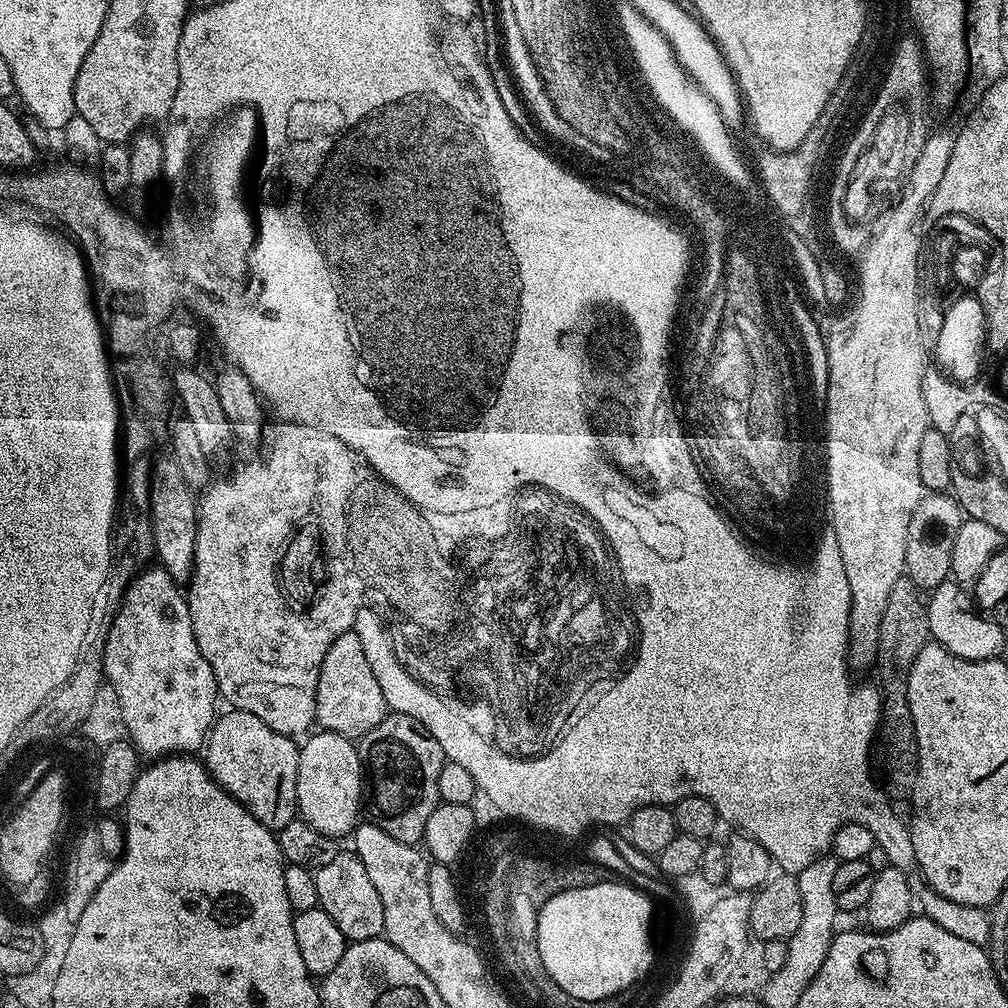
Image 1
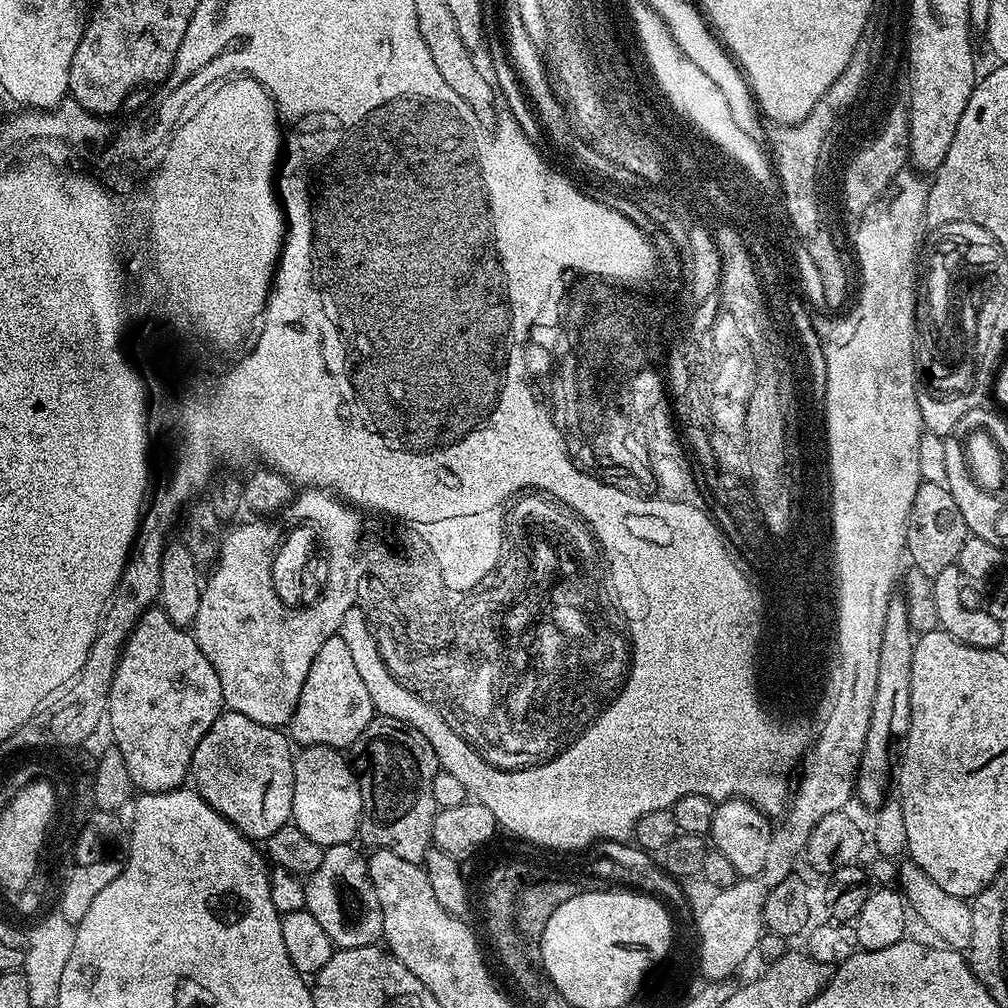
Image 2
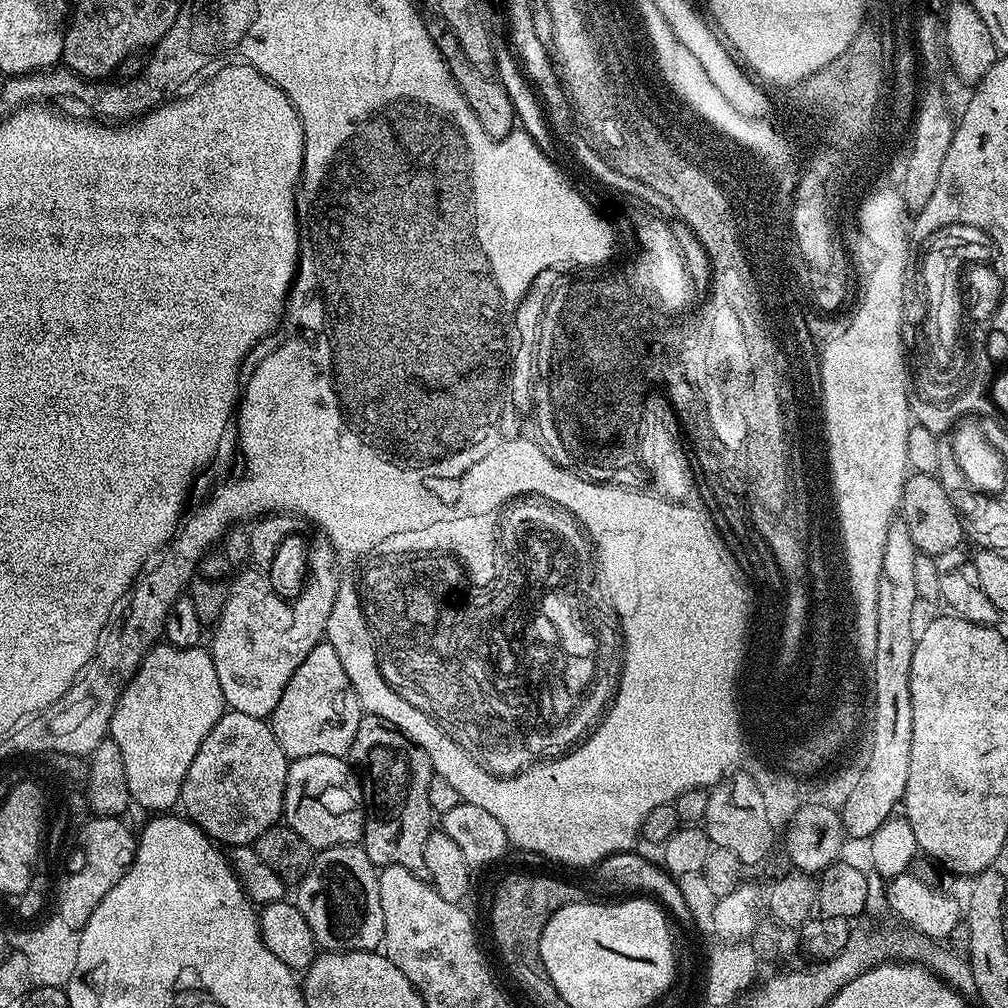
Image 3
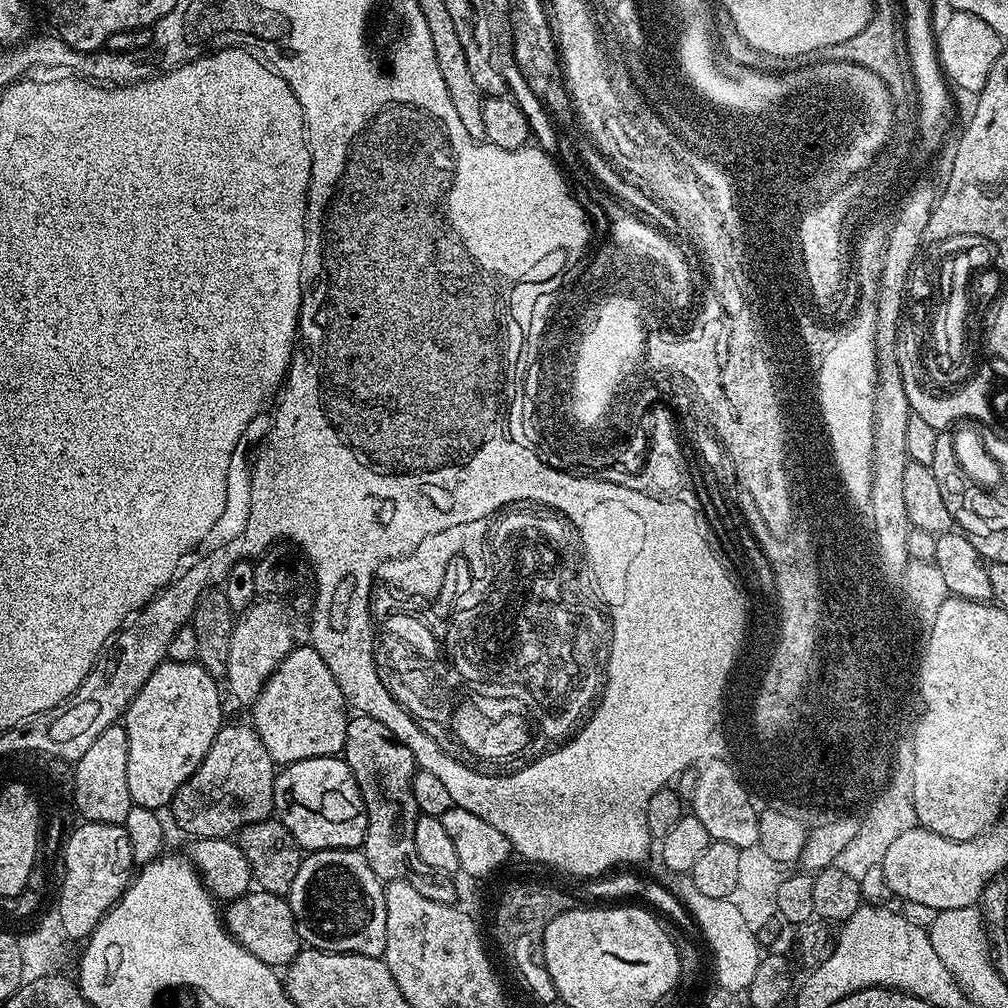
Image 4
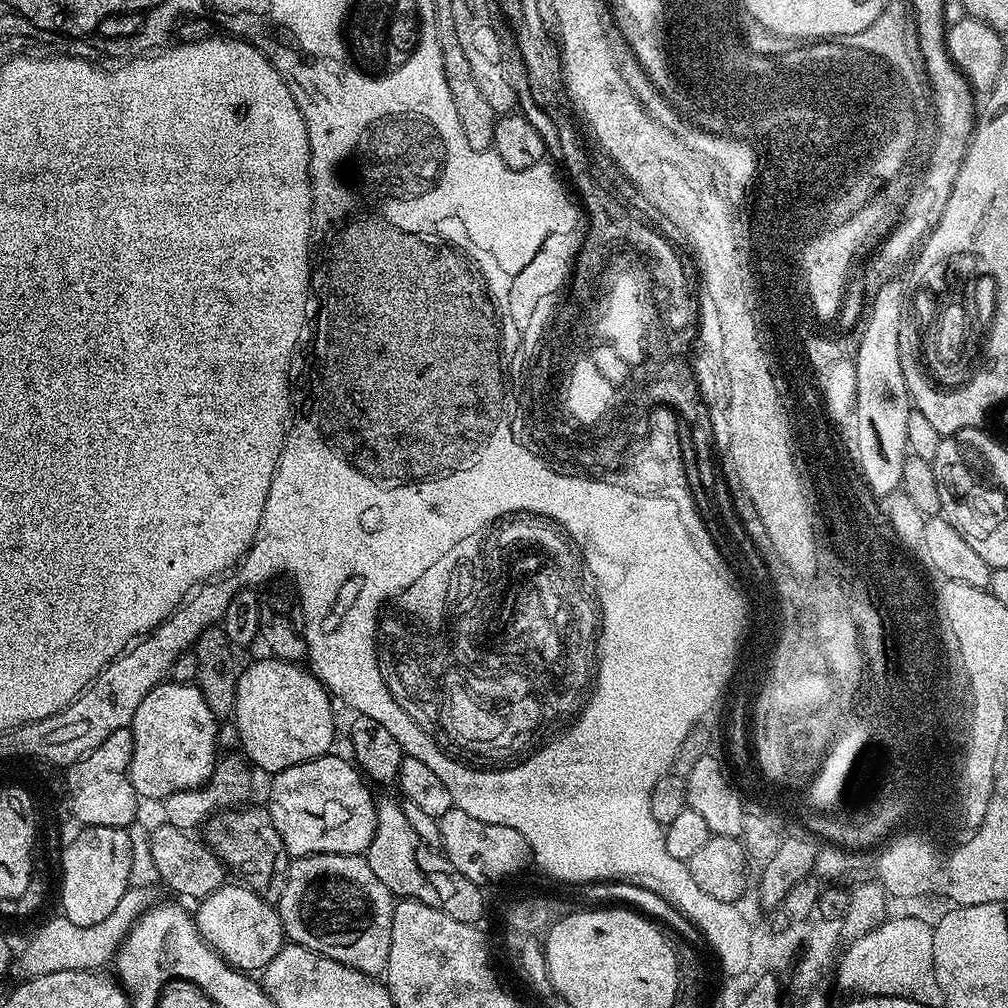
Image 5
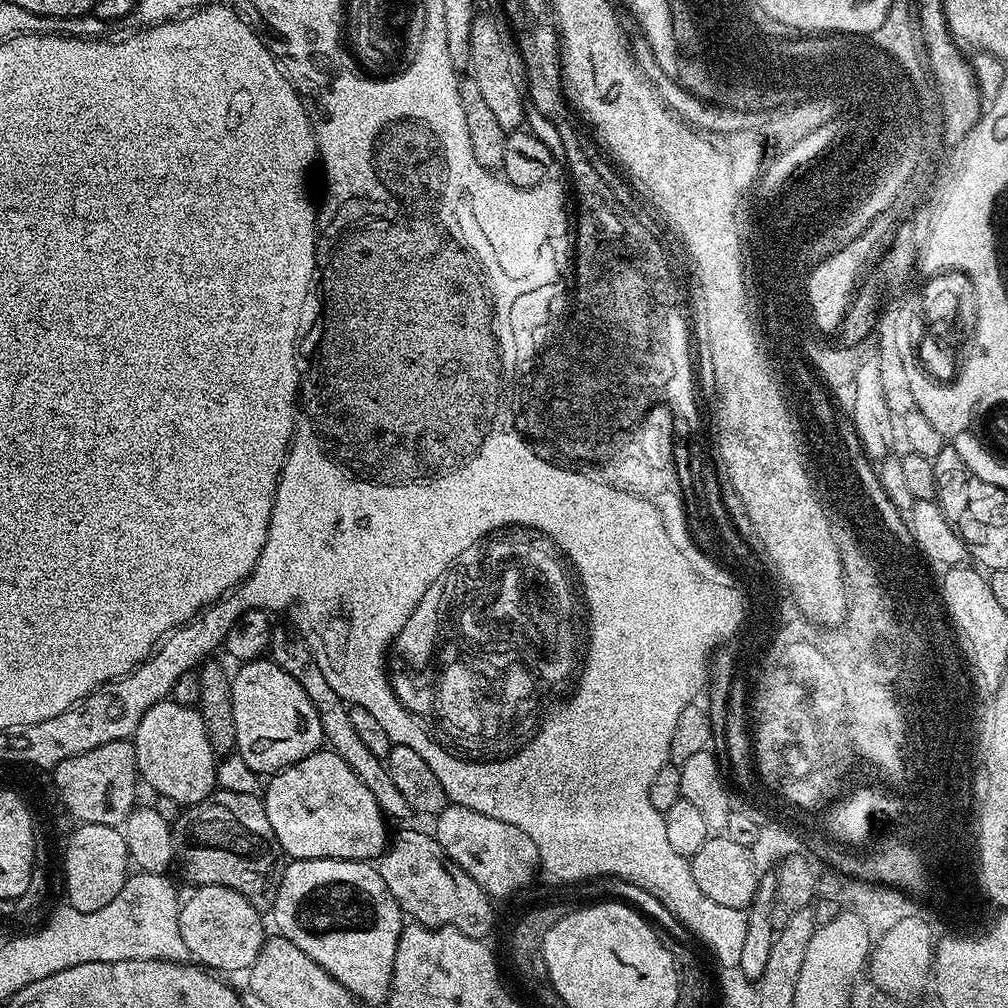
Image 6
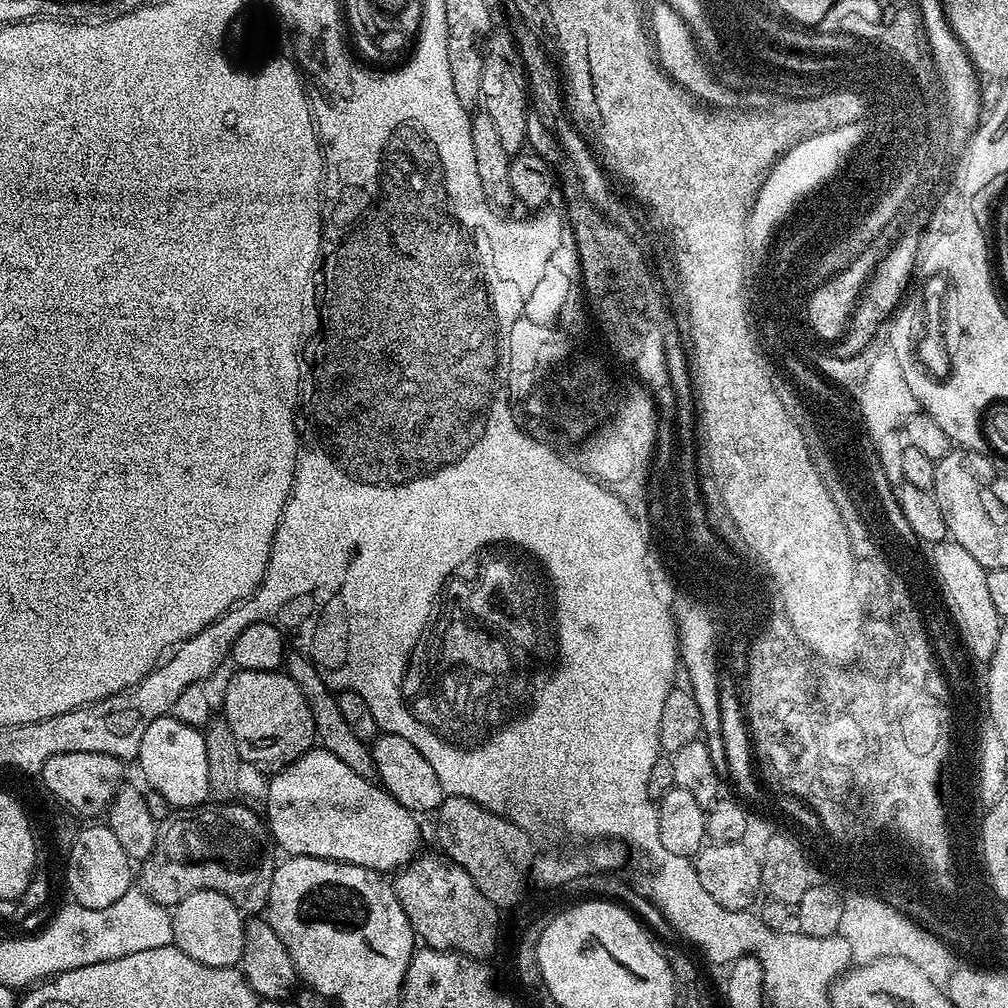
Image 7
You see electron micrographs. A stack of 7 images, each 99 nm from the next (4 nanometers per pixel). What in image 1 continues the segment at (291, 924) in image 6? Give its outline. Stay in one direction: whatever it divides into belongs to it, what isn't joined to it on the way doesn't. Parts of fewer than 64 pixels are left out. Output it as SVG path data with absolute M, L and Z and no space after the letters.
M337 851L332 861L326 866L315 869L318 886L318 907L326 910L338 930L342 930L345 941L375 940L384 931L384 911L382 898L378 898L378 890L374 890L374 882L370 882L366 874L366 866L351 851Z

